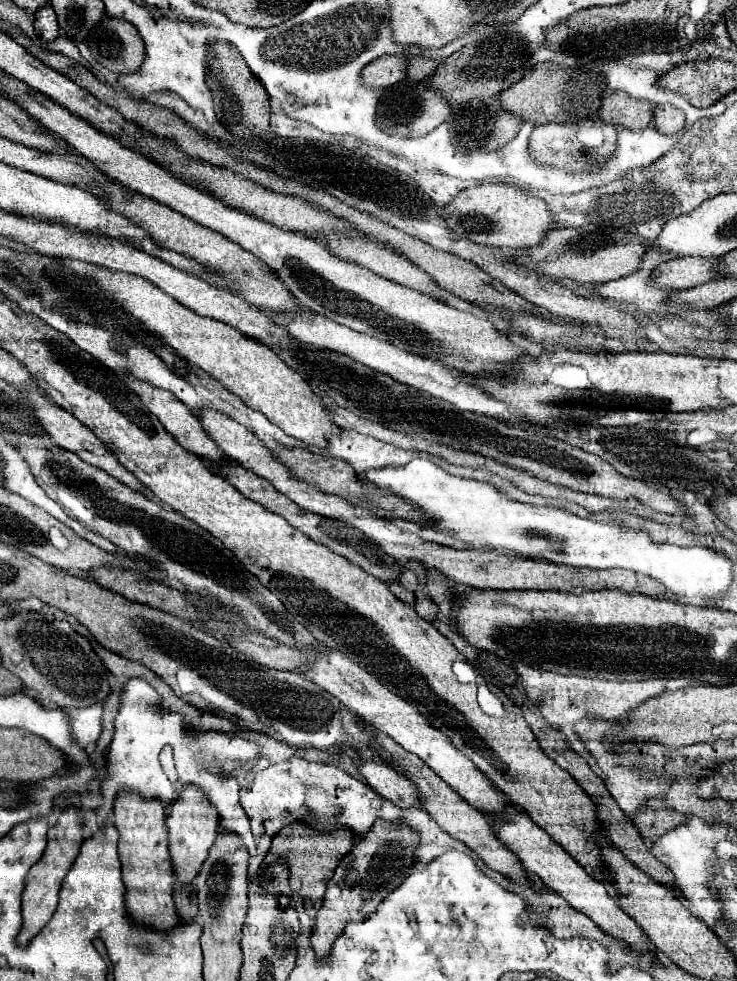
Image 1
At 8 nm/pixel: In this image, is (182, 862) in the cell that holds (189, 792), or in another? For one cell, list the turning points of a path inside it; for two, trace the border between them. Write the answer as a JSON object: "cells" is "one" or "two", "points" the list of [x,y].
{"cells":"one","points":[[187,835],[193,853]]}

